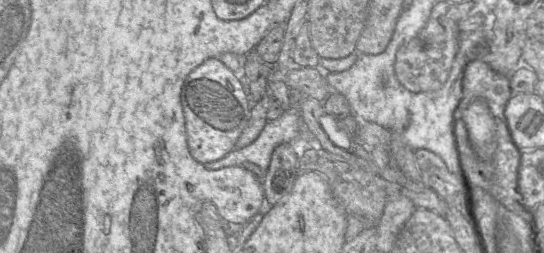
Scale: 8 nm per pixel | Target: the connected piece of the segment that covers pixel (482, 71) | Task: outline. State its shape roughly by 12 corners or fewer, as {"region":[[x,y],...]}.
{"region":[[480,60],[465,67],[459,120],[476,99],[494,118],[506,122],[513,92],[509,76]]}

